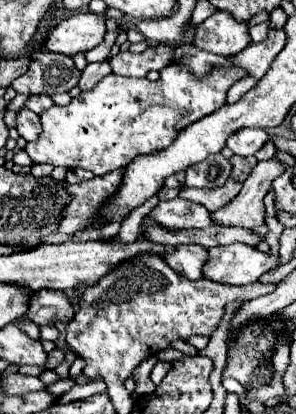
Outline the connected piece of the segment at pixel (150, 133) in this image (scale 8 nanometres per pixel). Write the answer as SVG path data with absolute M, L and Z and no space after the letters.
M177 62L167 64L167 68L159 72L159 80L155 82L147 78L127 78L111 72L93 90L81 92L67 106L53 106L51 110L43 112L41 114L43 132L35 142L27 142L25 150L35 164L47 162L47 164L65 166L65 168L79 166L79 168L91 170L97 176L103 176L121 166L127 166L139 154L151 154L167 148L183 128L221 108L225 104L227 90L243 76L245 72L241 68L225 68L225 70L213 70L207 76L207 80L197 80L195 76L189 74L185 66Z

